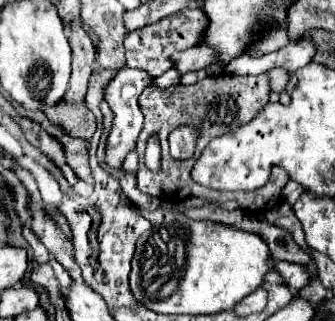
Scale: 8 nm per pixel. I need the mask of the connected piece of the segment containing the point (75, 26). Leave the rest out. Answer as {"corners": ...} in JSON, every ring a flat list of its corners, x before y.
{"corners":[[80,21,72,23,70,33,68,33,68,41,72,47,72,77,70,77,70,87,64,95,64,101,68,105,82,105,86,85,92,75,90,63,94,61,94,47,92,47,92,41,86,35]]}

